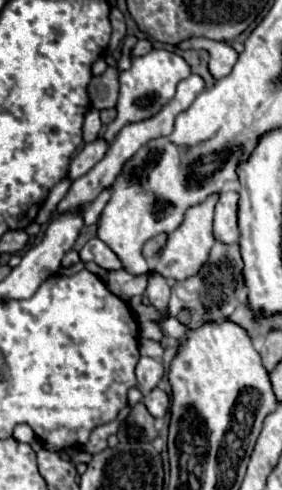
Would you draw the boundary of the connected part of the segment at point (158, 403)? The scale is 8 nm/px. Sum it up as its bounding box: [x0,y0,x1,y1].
[143,389,169,419]

